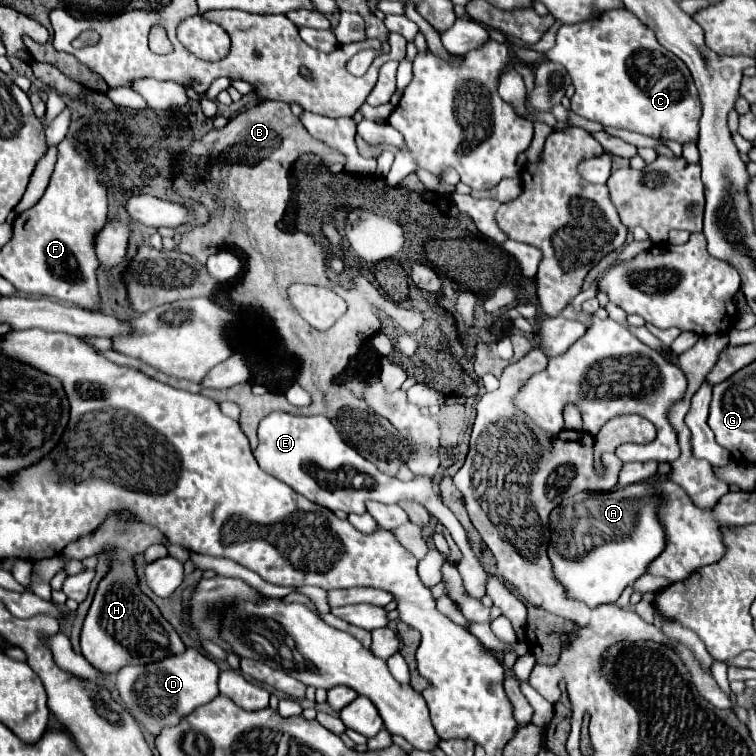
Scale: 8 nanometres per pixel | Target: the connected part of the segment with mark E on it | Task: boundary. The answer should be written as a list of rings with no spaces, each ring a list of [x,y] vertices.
[[[283,411],[269,413],[259,423],[259,445],[253,451],[253,455],[259,463],[259,467],[263,471],[267,471],[271,477],[287,483],[293,491],[301,493],[303,497],[307,497],[331,511],[341,509],[345,513],[365,513],[367,501],[379,501],[385,505],[399,503],[403,499],[419,501],[431,515],[435,515],[447,527],[453,541],[457,543],[457,547],[463,555],[461,561],[457,563],[457,569],[463,575],[467,595],[471,595],[475,599],[481,599],[485,595],[487,573],[481,567],[475,553],[471,551],[471,545],[467,541],[467,531],[433,491],[431,479],[415,477],[409,483],[401,483],[399,479],[381,473],[373,463],[369,463],[355,449],[351,449],[341,439],[335,425],[323,415],[307,417],[307,415],[291,415],[291,413],[283,413]]]

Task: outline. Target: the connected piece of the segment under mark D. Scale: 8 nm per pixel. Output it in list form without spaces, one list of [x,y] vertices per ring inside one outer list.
[[[187,647],[183,653],[169,655],[157,663],[127,665],[115,675],[115,681],[123,703],[129,707],[129,713],[151,735],[159,735],[163,727],[179,723],[183,715],[189,715],[195,707],[215,699],[215,695],[219,693],[217,677],[219,677],[217,663],[203,655],[201,651]]]

